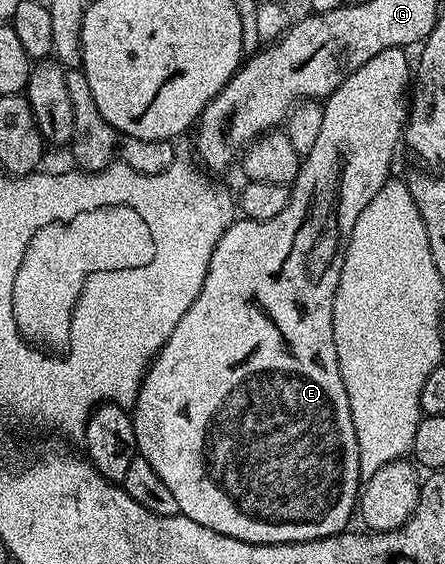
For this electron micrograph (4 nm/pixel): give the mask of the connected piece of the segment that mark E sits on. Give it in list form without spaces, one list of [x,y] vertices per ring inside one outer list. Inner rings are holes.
[[[402,47],[382,49],[382,53],[370,57],[366,65],[358,68],[333,95],[328,96],[323,104],[324,116],[322,129],[318,129],[318,141],[314,141],[308,154],[303,156],[300,171],[290,184],[288,204],[282,209],[282,213],[278,213],[278,217],[240,217],[230,224],[226,233],[222,233],[210,257],[200,296],[196,298],[194,305],[190,305],[190,309],[186,309],[182,321],[178,321],[174,333],[170,333],[166,345],[157,353],[148,372],[144,374],[135,408],[131,412],[139,458],[150,461],[154,473],[158,473],[162,481],[166,481],[170,493],[174,493],[174,501],[178,501],[181,515],[185,515],[190,521],[198,521],[198,525],[206,525],[206,529],[214,529],[214,533],[222,533],[226,537],[247,543],[305,543],[311,539],[325,539],[345,530],[346,505],[348,501],[357,500],[362,480],[350,405],[344,398],[342,373],[336,370],[338,353],[334,345],[332,306],[340,280],[342,248],[346,237],[356,224],[358,213],[389,182],[388,170],[392,167],[392,154],[395,153],[396,146],[401,146],[402,143],[410,106],[408,54]]]

